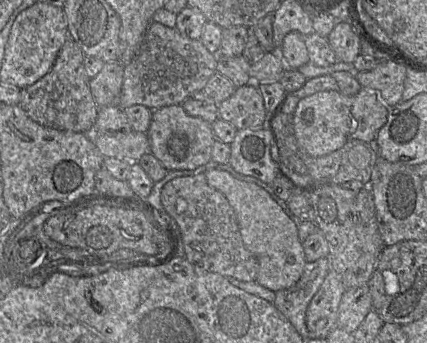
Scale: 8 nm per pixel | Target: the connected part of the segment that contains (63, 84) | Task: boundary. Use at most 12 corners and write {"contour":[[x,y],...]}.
{"contour":[[70,37],[51,69],[20,89],[38,124],[86,132],[96,104]]}

